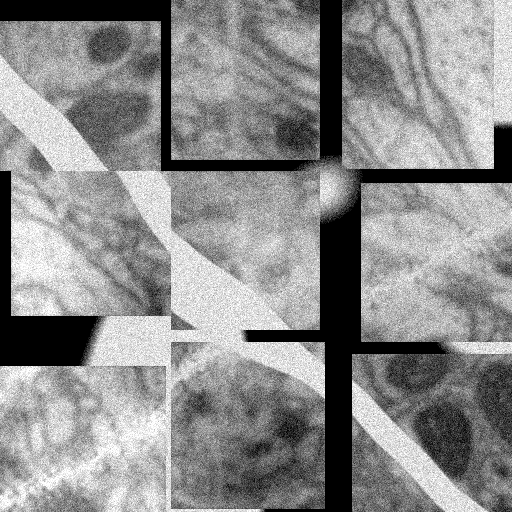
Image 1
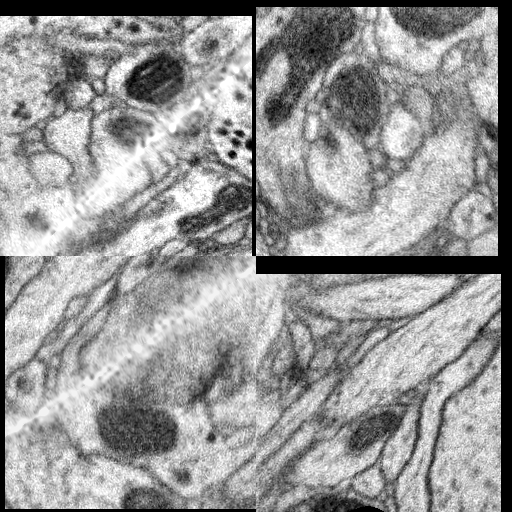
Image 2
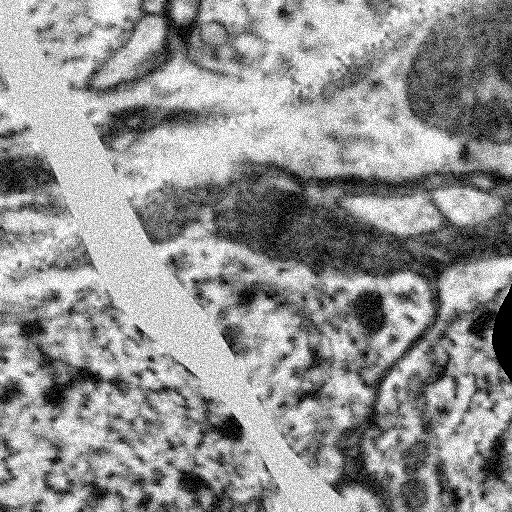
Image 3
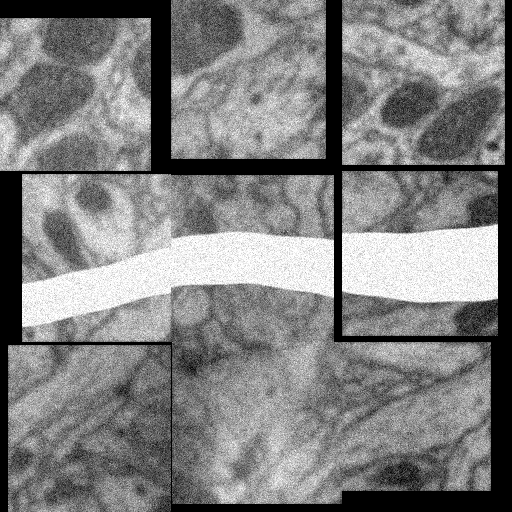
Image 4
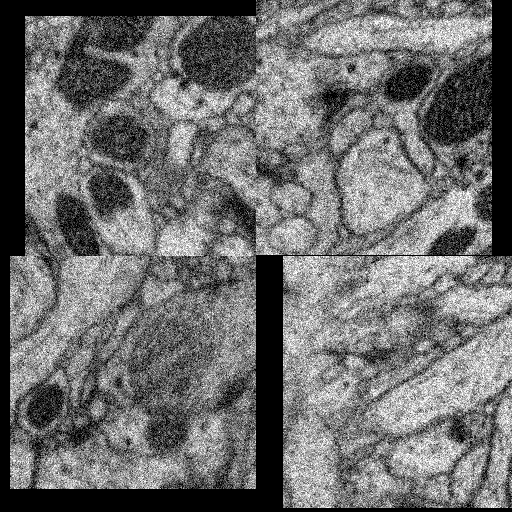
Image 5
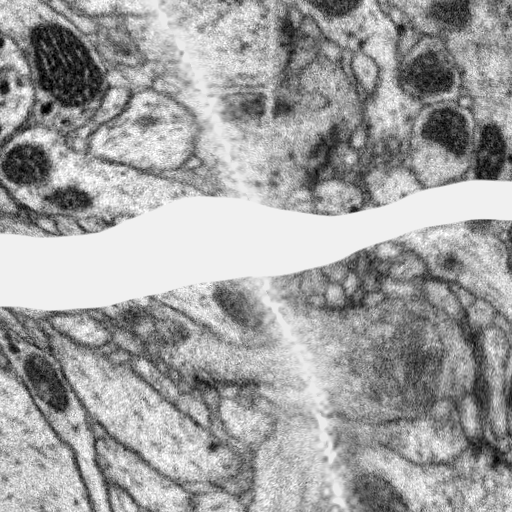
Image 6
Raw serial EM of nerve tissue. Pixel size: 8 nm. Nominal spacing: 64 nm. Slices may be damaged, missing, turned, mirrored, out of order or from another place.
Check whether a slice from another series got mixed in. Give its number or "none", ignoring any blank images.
3

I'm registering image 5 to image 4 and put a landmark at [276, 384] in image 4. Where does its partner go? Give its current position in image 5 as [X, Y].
[301, 328]

